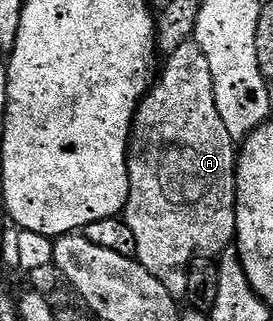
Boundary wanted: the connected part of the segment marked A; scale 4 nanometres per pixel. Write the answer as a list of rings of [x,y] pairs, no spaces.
[[[194,41],[182,45],[166,59],[154,86],[144,96],[132,122],[132,138],[128,144],[128,176],[130,193],[122,218],[134,232],[138,244],[136,259],[176,300],[186,296],[188,267],[197,255],[220,257],[236,238],[236,160],[237,140],[230,137],[214,101],[214,77],[210,77],[210,61]]]

